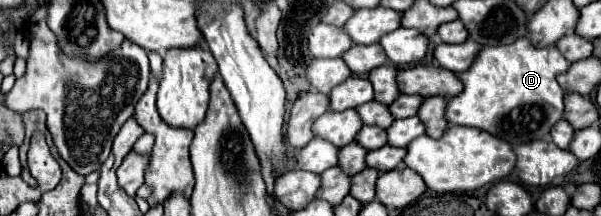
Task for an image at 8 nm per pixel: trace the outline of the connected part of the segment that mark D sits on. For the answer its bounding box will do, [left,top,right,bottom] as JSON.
[445,37,569,147]

